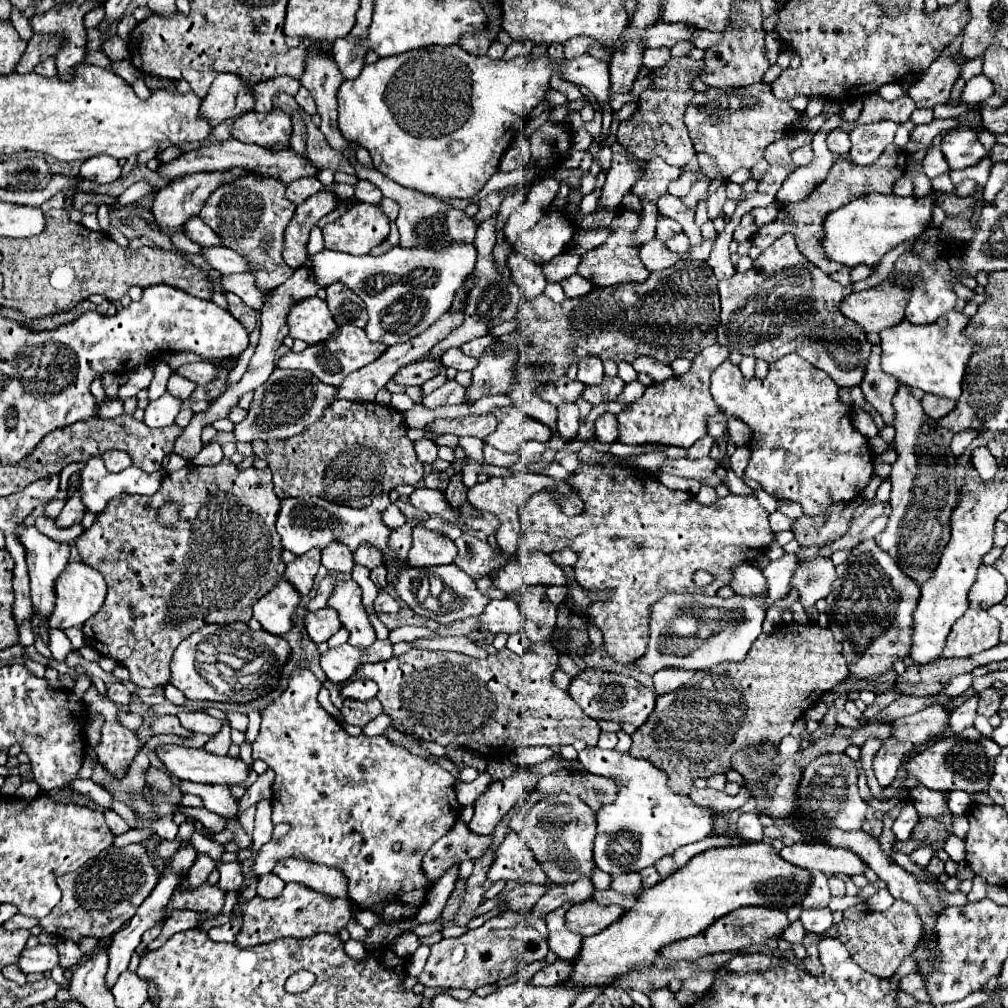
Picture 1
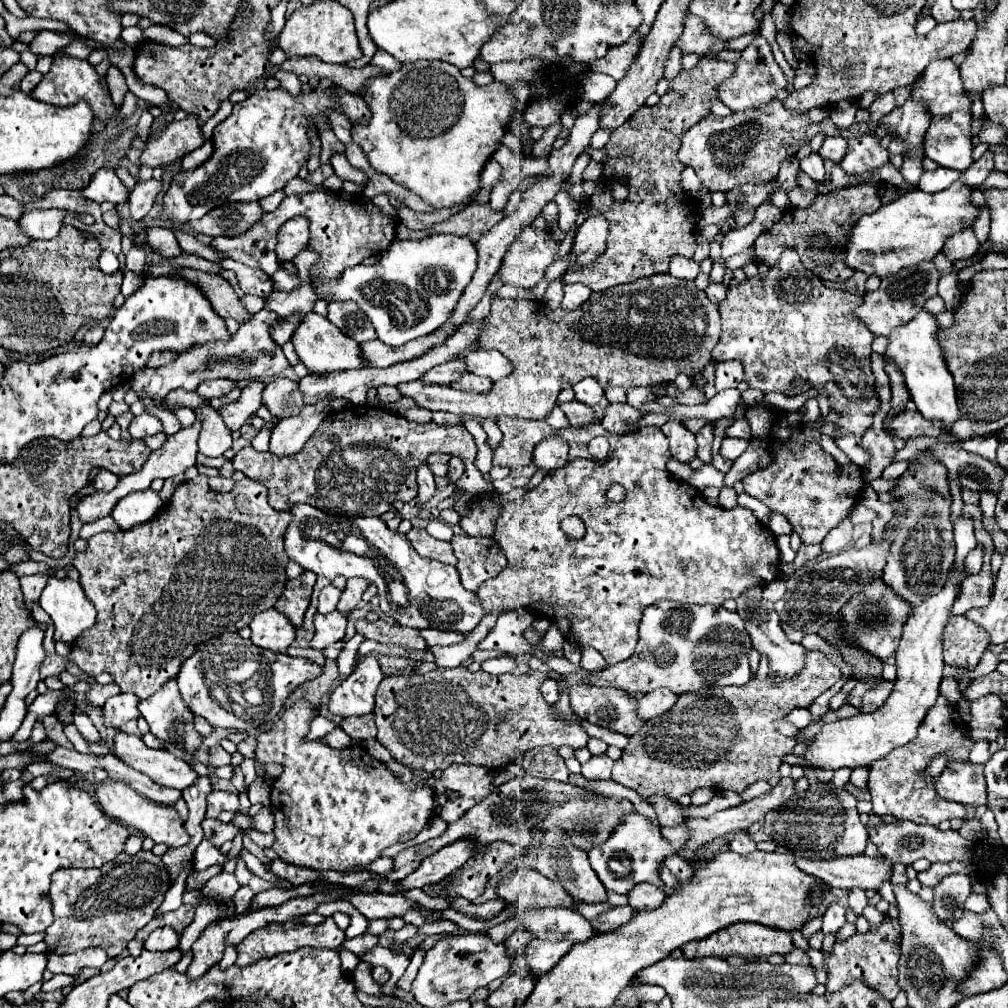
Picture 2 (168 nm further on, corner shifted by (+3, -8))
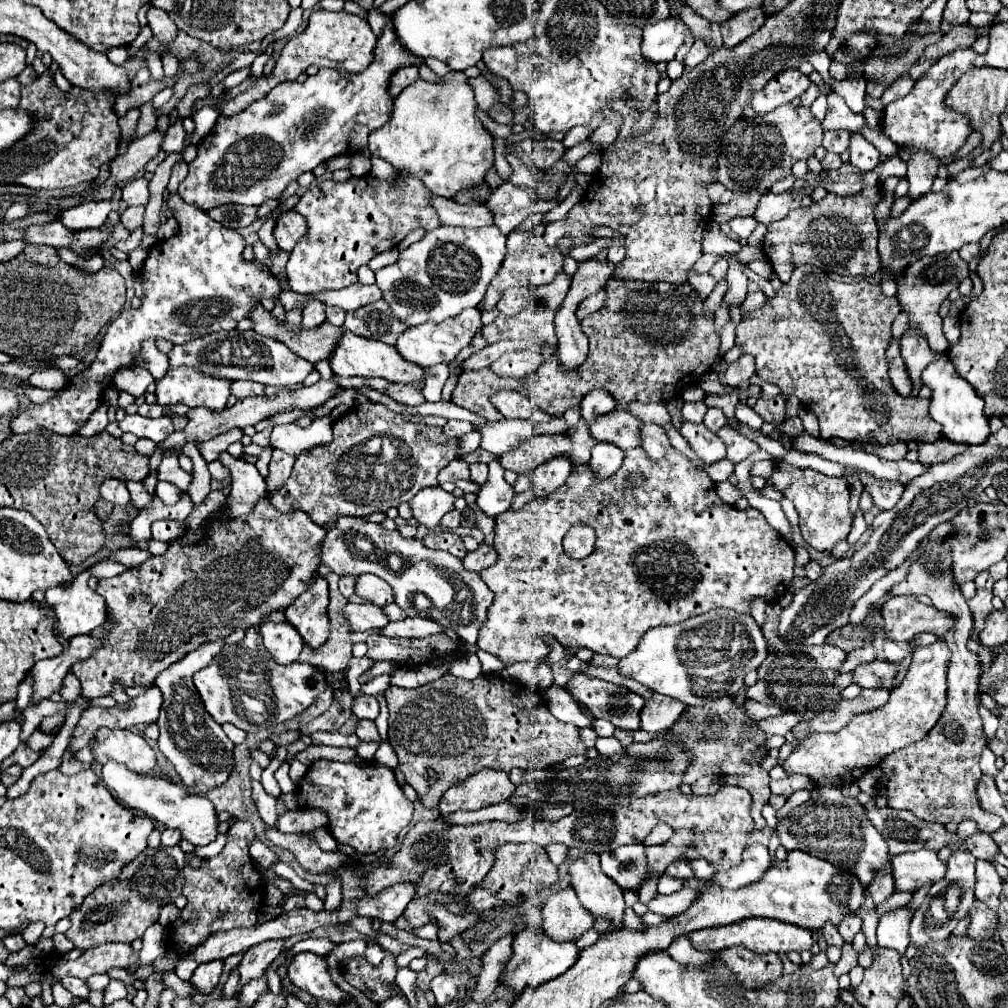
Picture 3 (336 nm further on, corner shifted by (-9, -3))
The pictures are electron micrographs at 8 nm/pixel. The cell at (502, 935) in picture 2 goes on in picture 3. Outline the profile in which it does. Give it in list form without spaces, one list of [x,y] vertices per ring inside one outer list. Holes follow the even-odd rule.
[[[506,933],[504,937],[500,937],[482,957],[482,971],[477,981],[474,991],[474,1001],[480,1003],[487,999],[495,990],[497,979],[502,973],[504,963],[510,959],[512,955],[512,941],[514,935]]]

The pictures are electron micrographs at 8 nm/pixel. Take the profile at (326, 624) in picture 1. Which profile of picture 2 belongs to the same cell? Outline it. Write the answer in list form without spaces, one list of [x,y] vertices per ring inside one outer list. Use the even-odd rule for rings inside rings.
[[[334,610],[332,614],[316,614],[316,634],[312,640],[312,648],[324,650],[334,642],[340,642],[346,636],[346,626],[348,626],[348,616],[340,610]]]

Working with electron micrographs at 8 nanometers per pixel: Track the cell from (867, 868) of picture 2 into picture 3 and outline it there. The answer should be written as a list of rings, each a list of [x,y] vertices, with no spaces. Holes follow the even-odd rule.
[[[920,849],[920,853],[892,855],[892,877],[898,891],[914,891],[926,883],[936,883],[944,873],[946,865],[928,849]]]

